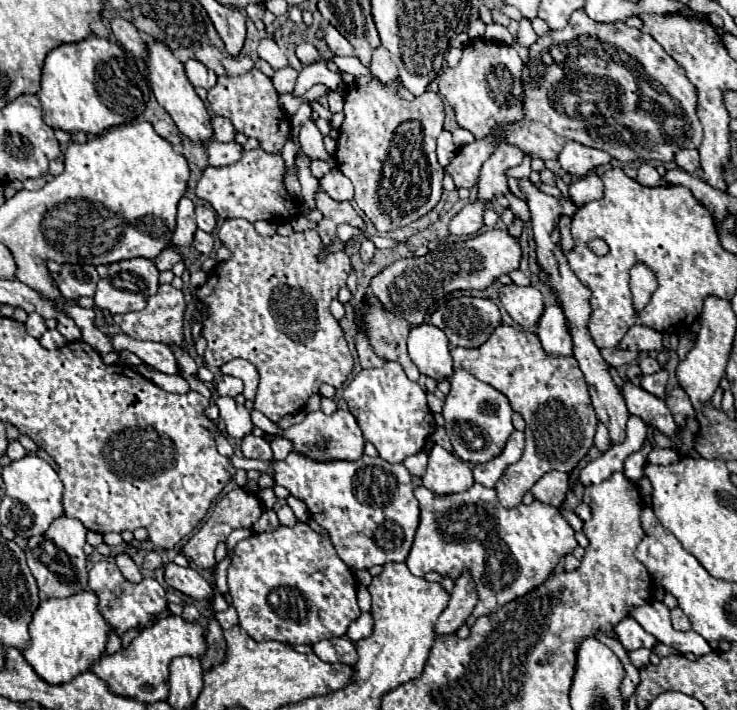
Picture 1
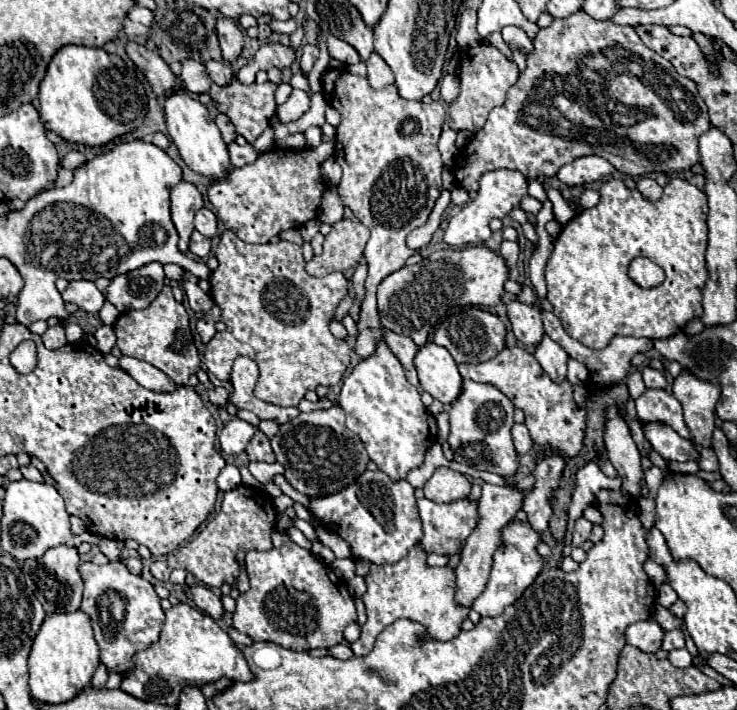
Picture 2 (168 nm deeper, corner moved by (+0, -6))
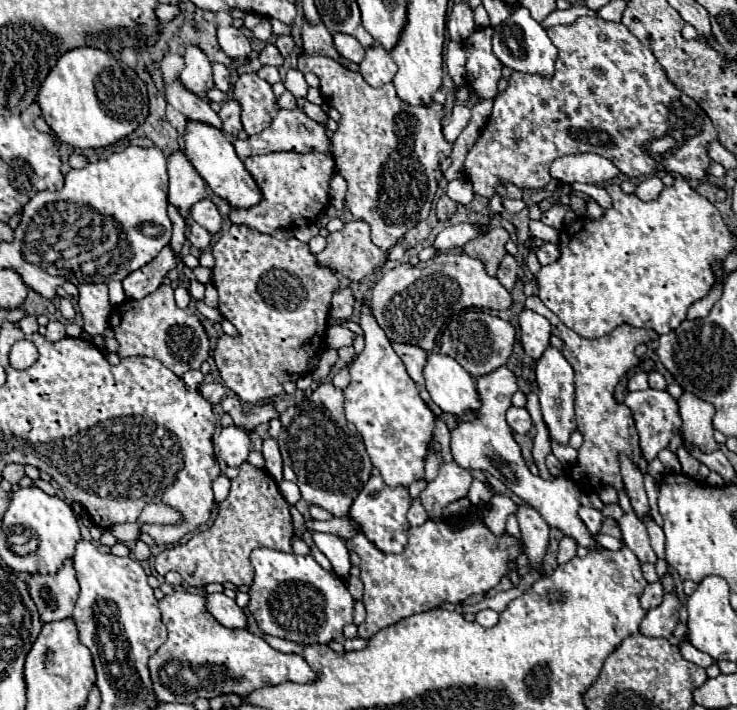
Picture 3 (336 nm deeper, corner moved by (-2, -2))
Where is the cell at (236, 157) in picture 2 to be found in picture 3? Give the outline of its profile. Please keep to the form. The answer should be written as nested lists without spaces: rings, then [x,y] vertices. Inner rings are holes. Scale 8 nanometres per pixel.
[[[295,108],[295,110],[279,110],[279,114],[271,122],[271,126],[265,128],[261,134],[249,136],[247,140],[235,140],[235,150],[237,150],[237,156],[241,160],[245,160],[247,156],[253,156],[253,154],[271,154],[271,152],[277,152],[277,150],[291,150],[291,152],[317,150],[317,152],[327,152],[327,136],[325,136],[325,128],[321,124],[313,122],[311,118],[307,118],[299,108]]]

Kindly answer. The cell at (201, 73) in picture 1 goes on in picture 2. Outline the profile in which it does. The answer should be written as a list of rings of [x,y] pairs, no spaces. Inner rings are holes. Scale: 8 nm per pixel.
[[[183,60],[181,62],[181,80],[183,80],[183,86],[191,92],[191,94],[203,94],[203,92],[209,92],[209,86],[211,86],[211,78],[205,70],[205,64],[201,60]]]

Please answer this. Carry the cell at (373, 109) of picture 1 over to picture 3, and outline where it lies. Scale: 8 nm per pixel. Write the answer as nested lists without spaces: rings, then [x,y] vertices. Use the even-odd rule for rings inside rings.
[[[301,54],[299,70],[309,70],[321,80],[321,94],[325,102],[341,114],[339,128],[333,134],[333,158],[339,168],[339,174],[347,180],[345,206],[351,210],[353,218],[365,220],[371,226],[373,244],[381,248],[385,254],[389,254],[389,250],[399,240],[403,240],[405,232],[415,228],[419,222],[427,220],[431,212],[433,198],[437,192],[437,182],[443,176],[439,164],[443,158],[451,154],[453,148],[453,144],[449,144],[441,132],[441,120],[445,118],[445,108],[439,102],[433,102],[431,106],[425,104],[411,106],[403,102],[399,96],[395,96],[393,84],[373,88],[361,78],[359,72],[345,68],[337,60],[327,58],[323,54]]]

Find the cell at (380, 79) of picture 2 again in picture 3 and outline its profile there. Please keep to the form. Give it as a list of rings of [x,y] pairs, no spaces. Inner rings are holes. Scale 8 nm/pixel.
[[[373,46],[365,52],[365,60],[359,64],[359,74],[371,86],[383,86],[393,80],[397,64],[391,60],[389,52],[383,46]]]

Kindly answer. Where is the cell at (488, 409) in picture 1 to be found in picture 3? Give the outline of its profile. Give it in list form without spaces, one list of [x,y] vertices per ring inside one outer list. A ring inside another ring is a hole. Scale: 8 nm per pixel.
[[[501,366],[493,370],[491,374],[485,374],[477,378],[477,392],[481,400],[481,408],[473,412],[473,418],[469,420],[457,420],[457,426],[451,430],[451,454],[453,460],[467,468],[467,470],[483,470],[501,480],[513,494],[523,498],[529,506],[533,506],[549,526],[559,528],[563,534],[569,534],[575,538],[577,544],[585,548],[597,548],[593,536],[587,532],[585,524],[577,516],[579,504],[579,490],[577,486],[565,478],[559,476],[555,482],[547,482],[541,476],[533,476],[523,460],[521,448],[513,438],[513,432],[505,420],[505,414],[511,406],[511,396],[517,392],[517,378],[515,374]]]

